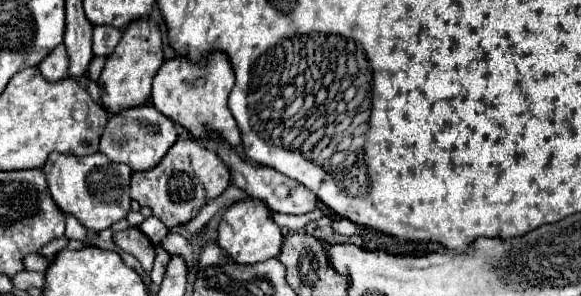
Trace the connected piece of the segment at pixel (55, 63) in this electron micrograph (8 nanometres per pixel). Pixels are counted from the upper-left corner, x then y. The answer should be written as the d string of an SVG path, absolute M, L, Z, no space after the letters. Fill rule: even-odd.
M64 45L56 47L56 51L52 51L40 65L38 71L44 75L46 81L60 81L66 77L68 73L68 55L64 51Z

